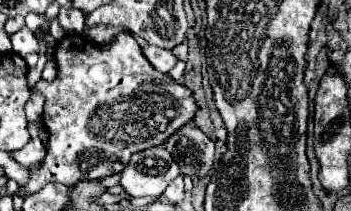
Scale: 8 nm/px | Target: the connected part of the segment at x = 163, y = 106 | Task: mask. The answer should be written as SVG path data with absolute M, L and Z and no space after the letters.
M118 33L116 39L104 47L96 45L84 35L66 35L62 41L58 41L54 59L58 65L56 79L40 79L34 87L34 93L44 97L42 123L50 133L50 141L44 163L30 175L30 183L26 185L28 193L38 191L52 181L72 187L82 179L102 179L120 173L126 167L126 161L130 161L130 155L154 145L162 145L196 115L198 107L192 91L176 83L170 75L158 73L142 55L138 41L126 33Z

